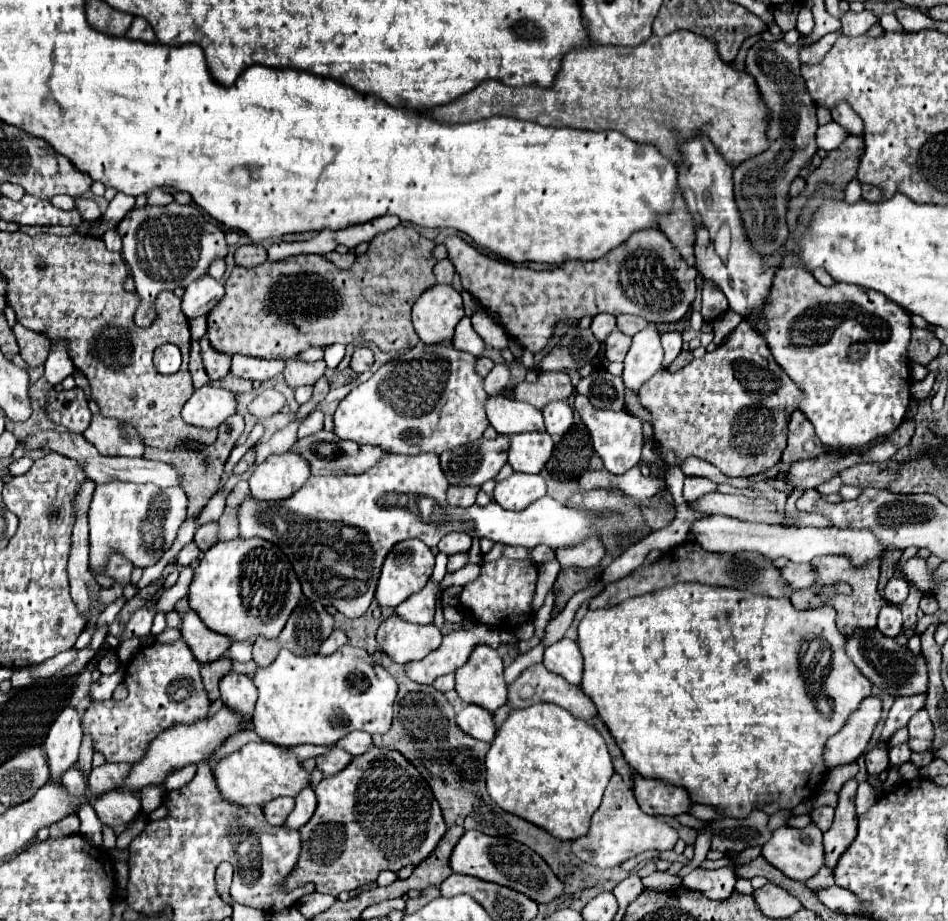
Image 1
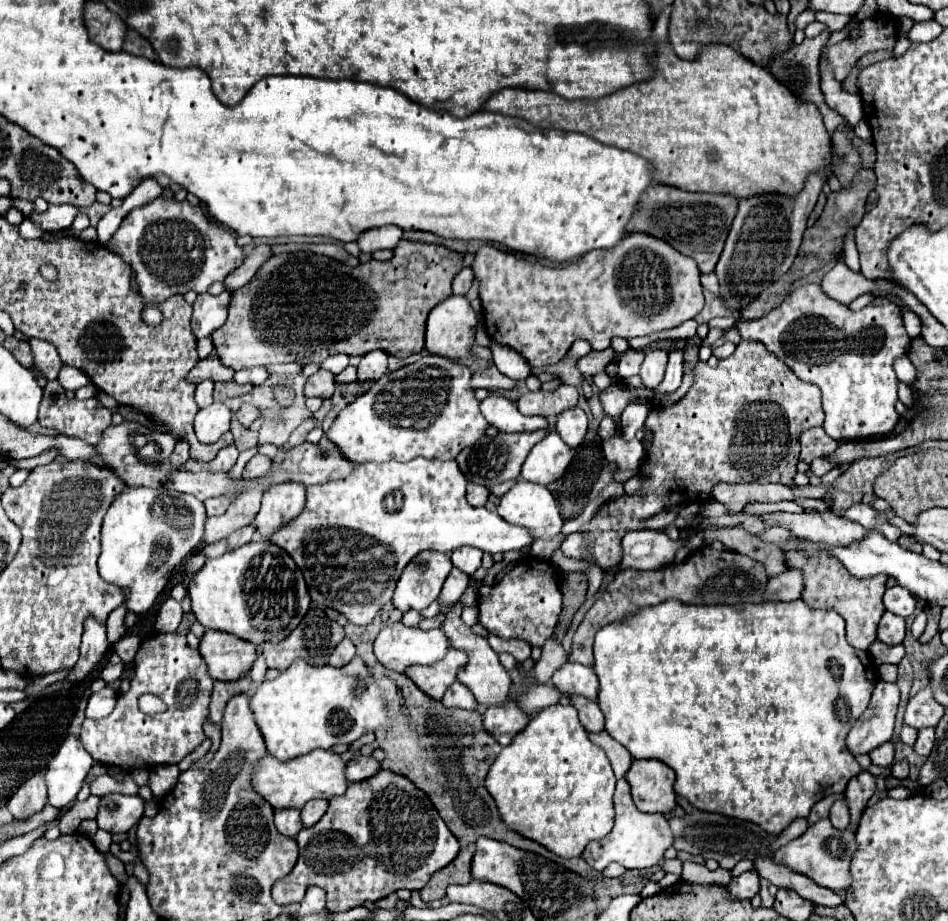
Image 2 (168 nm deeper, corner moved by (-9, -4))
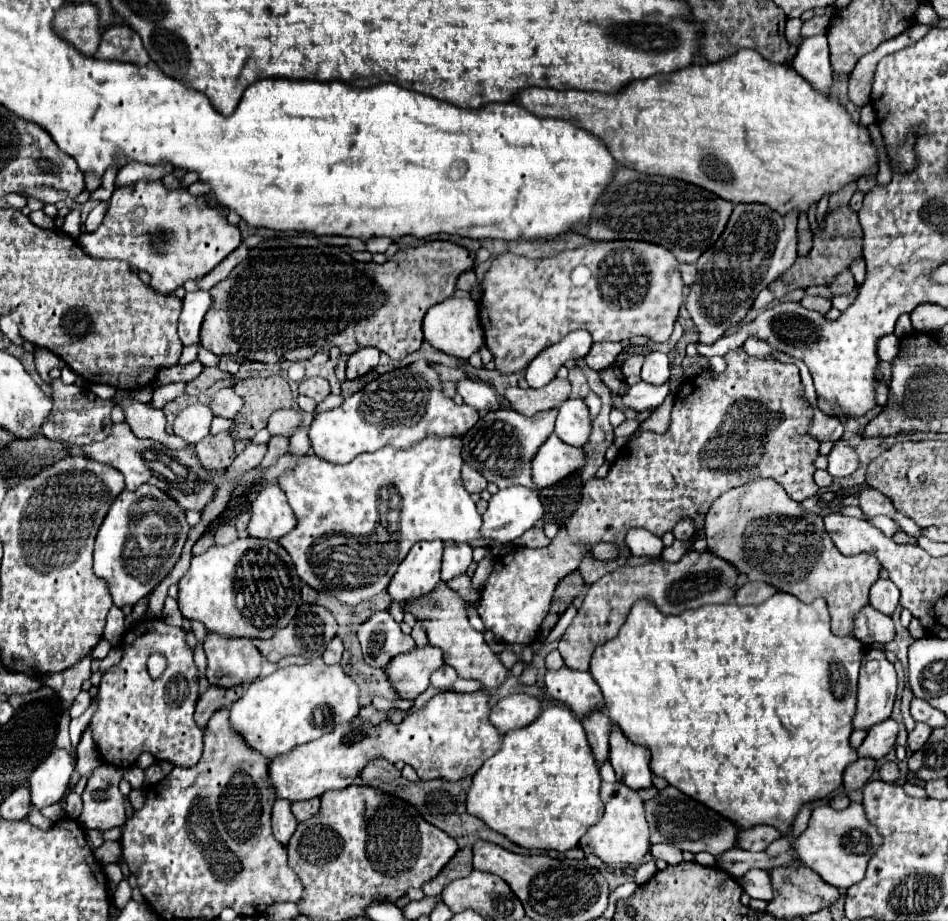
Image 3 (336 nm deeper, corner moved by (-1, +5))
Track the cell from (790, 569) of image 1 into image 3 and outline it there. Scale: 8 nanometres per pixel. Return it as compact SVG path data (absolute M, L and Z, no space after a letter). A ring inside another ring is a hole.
M746 582L734 596L736 604L762 604L766 602L772 594L776 594L774 588L770 588L770 584L754 584L754 582Z

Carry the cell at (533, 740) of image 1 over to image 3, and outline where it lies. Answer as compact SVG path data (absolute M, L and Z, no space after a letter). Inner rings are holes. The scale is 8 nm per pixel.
M548 706L530 726L504 734L502 748L488 758L472 778L466 812L480 818L488 828L506 836L516 846L566 852L576 848L586 830L602 818L602 800L598 796L600 782L598 764L590 752L582 722L566 706Z

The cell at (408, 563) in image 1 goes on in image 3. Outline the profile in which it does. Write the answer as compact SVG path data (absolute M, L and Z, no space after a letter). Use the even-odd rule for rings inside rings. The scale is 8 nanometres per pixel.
M442 540L414 544L388 586L390 598L402 602L432 592L440 582L442 550Z

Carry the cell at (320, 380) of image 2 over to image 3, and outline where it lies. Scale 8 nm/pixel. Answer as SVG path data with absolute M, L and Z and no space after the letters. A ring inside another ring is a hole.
M308 378L300 382L300 394L314 398L316 402L322 402L330 394L330 384L324 378Z

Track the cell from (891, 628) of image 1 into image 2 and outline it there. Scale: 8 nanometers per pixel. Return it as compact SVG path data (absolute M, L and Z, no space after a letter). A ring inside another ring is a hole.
M886 611L878 625L878 639L886 645L898 645L904 641L904 633L906 633L906 619Z

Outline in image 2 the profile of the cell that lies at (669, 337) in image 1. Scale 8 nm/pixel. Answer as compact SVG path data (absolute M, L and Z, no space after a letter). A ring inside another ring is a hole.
M672 349L664 381L658 385L656 393L672 393L672 391L676 391L680 387L682 375L684 375L682 373L682 365L684 365L684 353L680 349Z

